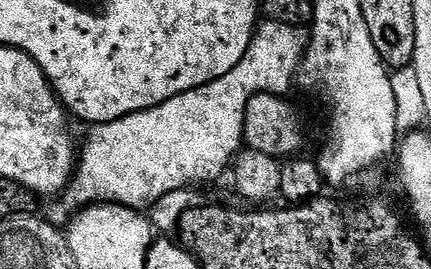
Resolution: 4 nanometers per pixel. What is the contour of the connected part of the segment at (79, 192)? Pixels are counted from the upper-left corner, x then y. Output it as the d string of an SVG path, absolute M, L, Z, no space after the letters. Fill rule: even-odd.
M235 68L230 74L223 75L204 87L196 87L176 95L150 110L135 112L112 123L93 125L88 130L90 132L84 148L81 147L76 173L69 187L59 198L53 199L56 201L50 203L45 212L42 212L42 218L62 230L72 223L82 208L91 207L93 204L118 204L124 208L146 212L162 198L188 187L189 184L204 184L218 179L227 166L229 169L233 158L239 153L236 136L238 130L244 128L242 104L249 91L256 91L256 88L240 88L240 84L236 84ZM212 116L216 116L216 120L220 120L224 128L212 128L212 124L216 124Z

